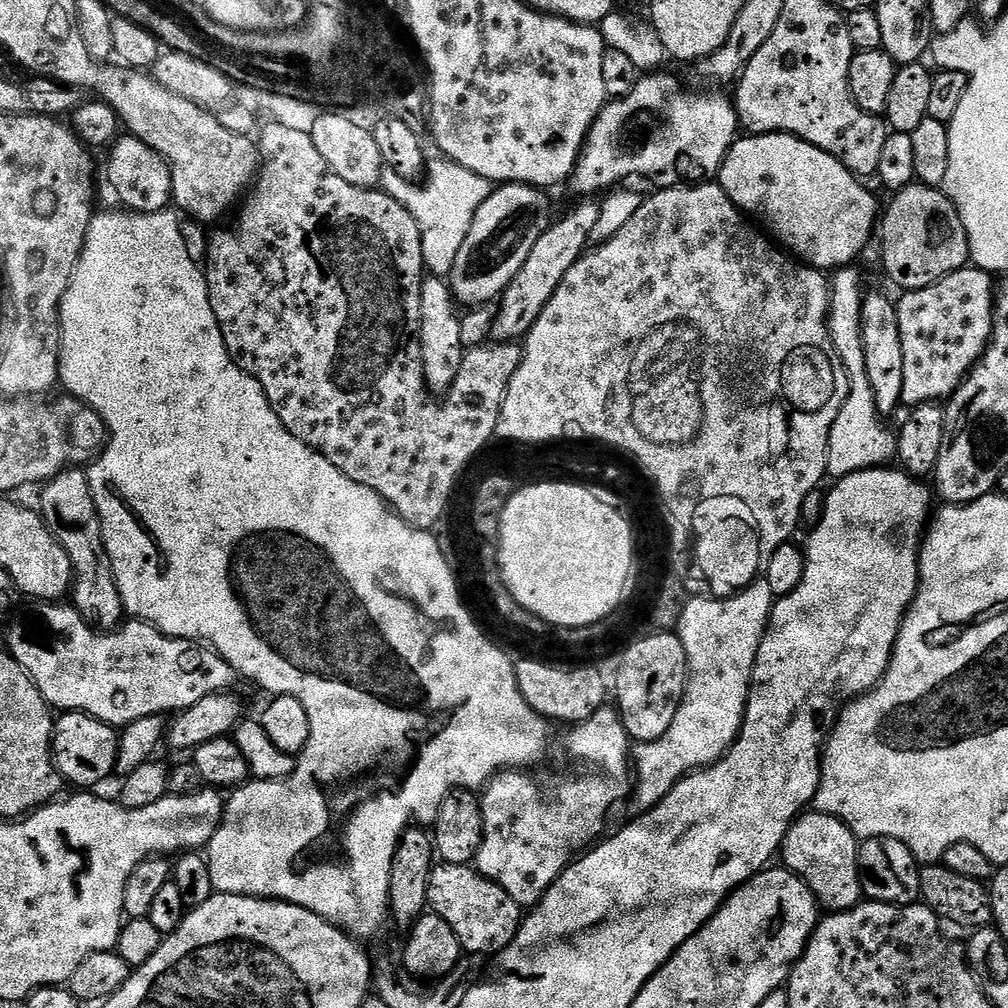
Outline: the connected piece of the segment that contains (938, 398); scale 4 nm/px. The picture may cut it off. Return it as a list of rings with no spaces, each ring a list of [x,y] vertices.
[[[975,266],[959,268],[954,274],[942,278],[936,284],[925,288],[919,288],[913,292],[904,292],[901,300],[895,301],[896,313],[898,314],[898,334],[902,336],[902,398],[901,405],[915,406],[917,404],[930,404],[933,402],[944,402],[951,397],[952,393],[960,387],[961,382],[968,377],[973,366],[980,361],[981,354],[986,350],[988,339],[992,336],[992,310],[994,307],[994,287],[992,288],[993,273],[984,272]]]

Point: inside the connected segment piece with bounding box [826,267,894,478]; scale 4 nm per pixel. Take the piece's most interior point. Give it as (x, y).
(856, 441)

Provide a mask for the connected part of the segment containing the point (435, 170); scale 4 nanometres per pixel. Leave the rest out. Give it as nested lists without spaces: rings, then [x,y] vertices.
[[[447,158],[439,159],[427,165],[428,177],[425,178],[424,184],[403,180],[397,172],[388,170],[382,177],[382,188],[388,195],[393,196],[418,224],[422,236],[422,258],[425,269],[431,275],[446,278],[454,270],[454,258],[458,258],[458,250],[462,250],[462,242],[466,242],[466,234],[470,234],[470,226],[474,222],[474,214],[478,212],[478,206],[482,206],[482,202],[490,196],[494,185],[492,181],[482,178],[482,174],[474,174],[474,170],[466,170],[466,166],[458,166]]]

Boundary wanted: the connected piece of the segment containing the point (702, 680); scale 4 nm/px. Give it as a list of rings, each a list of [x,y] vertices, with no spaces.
[[[763,578],[753,580],[747,588],[742,588],[731,596],[704,596],[697,600],[689,599],[680,615],[678,635],[686,650],[688,684],[678,706],[678,714],[674,714],[674,722],[670,722],[670,730],[666,730],[662,738],[645,740],[637,743],[634,748],[634,784],[636,780],[636,804],[640,810],[659,804],[682,776],[687,776],[695,769],[706,768],[719,760],[723,752],[735,742],[744,721],[748,689],[752,687],[754,662],[764,631],[768,629],[768,615],[772,612],[774,597],[767,580]]]

